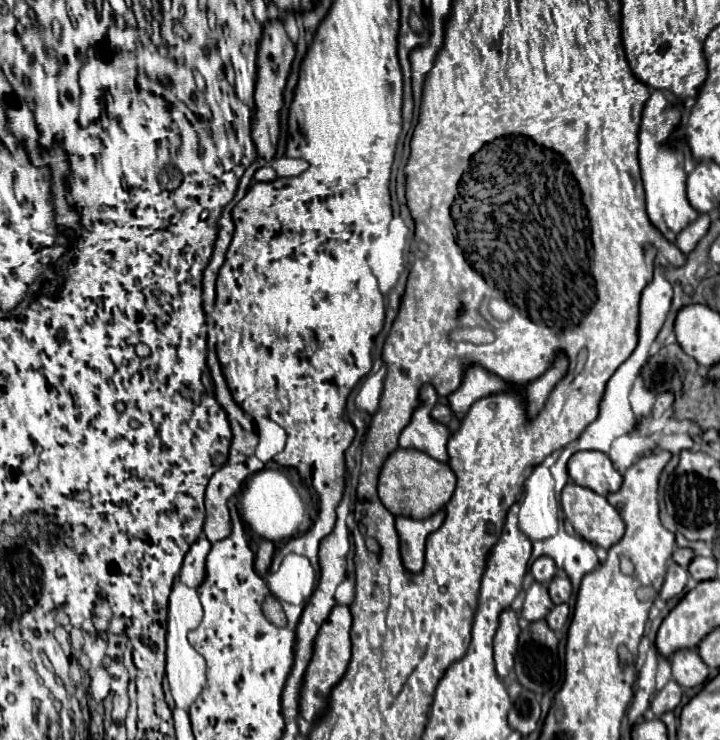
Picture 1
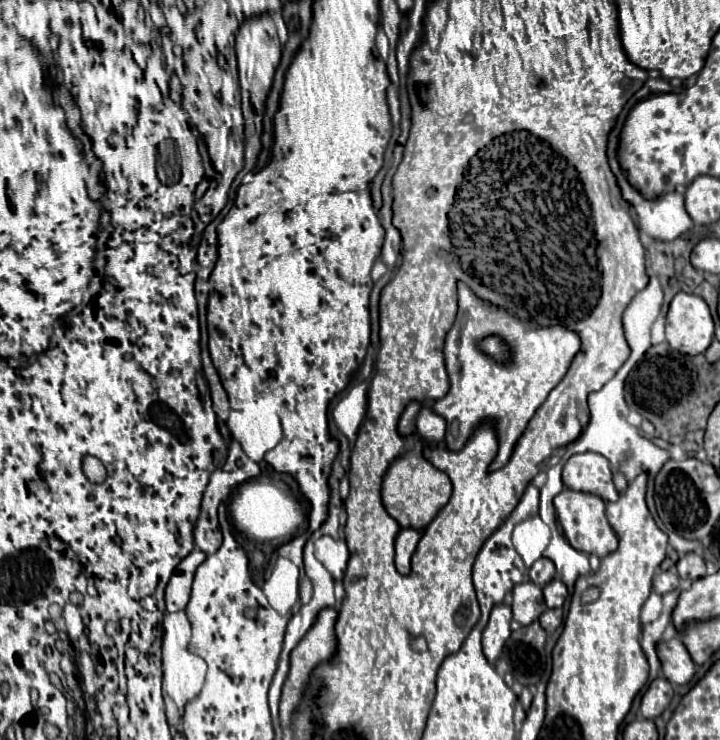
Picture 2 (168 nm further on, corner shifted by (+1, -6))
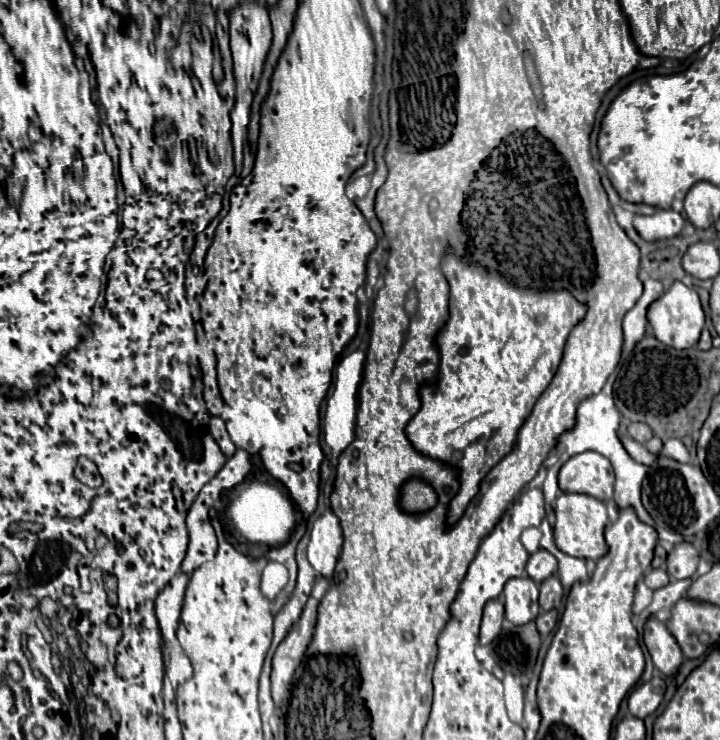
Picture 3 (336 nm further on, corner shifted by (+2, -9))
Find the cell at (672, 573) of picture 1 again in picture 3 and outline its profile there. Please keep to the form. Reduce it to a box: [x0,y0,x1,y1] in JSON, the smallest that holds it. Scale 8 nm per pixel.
[644,568,670,590]

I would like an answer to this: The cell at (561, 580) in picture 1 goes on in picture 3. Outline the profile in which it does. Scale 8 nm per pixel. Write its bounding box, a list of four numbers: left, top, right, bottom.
[540,576,562,610]

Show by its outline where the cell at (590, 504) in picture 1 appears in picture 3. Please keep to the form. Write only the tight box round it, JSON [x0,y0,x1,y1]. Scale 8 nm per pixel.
[554,494,608,560]

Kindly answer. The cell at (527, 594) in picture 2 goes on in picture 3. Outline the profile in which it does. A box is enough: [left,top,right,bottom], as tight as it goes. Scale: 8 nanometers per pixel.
[504,576,540,626]

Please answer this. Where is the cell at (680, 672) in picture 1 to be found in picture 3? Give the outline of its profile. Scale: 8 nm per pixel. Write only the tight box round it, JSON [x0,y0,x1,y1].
[644,616,684,676]

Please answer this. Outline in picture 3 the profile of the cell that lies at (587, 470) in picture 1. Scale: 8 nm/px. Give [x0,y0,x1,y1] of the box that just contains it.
[558,452,614,502]

